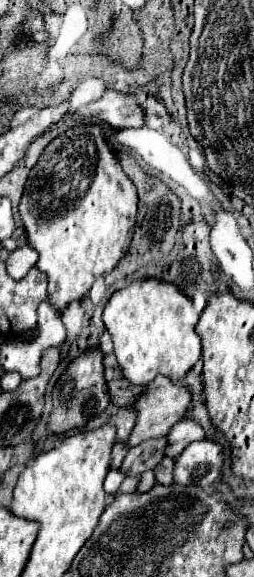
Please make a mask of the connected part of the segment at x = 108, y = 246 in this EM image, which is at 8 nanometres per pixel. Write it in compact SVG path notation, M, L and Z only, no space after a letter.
M76 125L58 135L42 153L38 163L32 167L26 189L20 201L20 219L26 231L28 245L38 253L36 267L48 277L48 301L62 313L72 301L82 301L92 283L108 275L116 263L126 255L138 211L138 195L132 181L122 171L116 153L106 143L100 127Z

